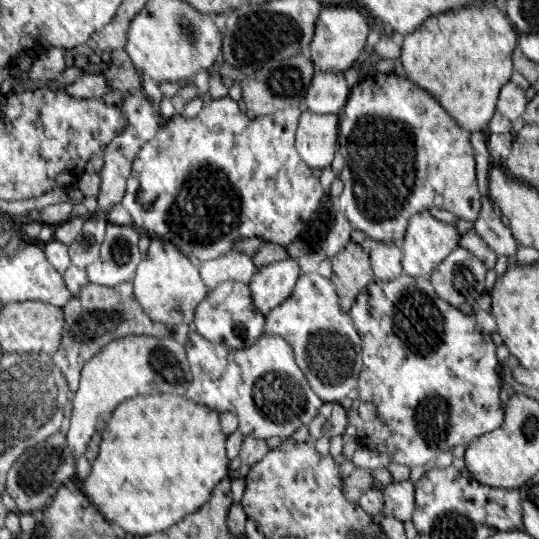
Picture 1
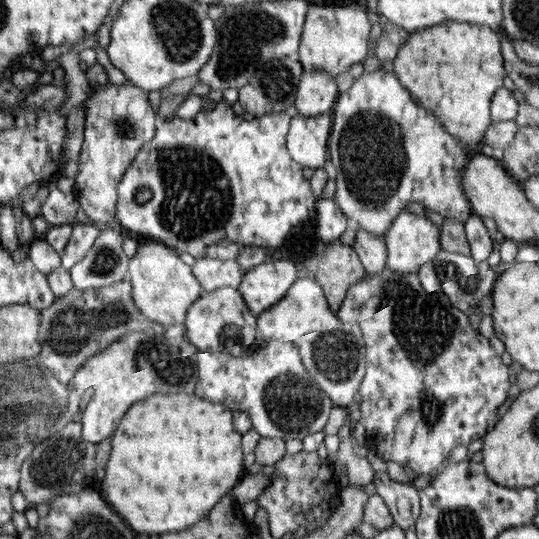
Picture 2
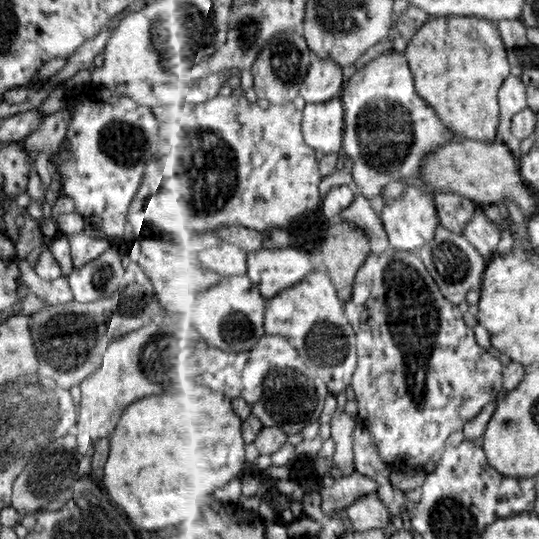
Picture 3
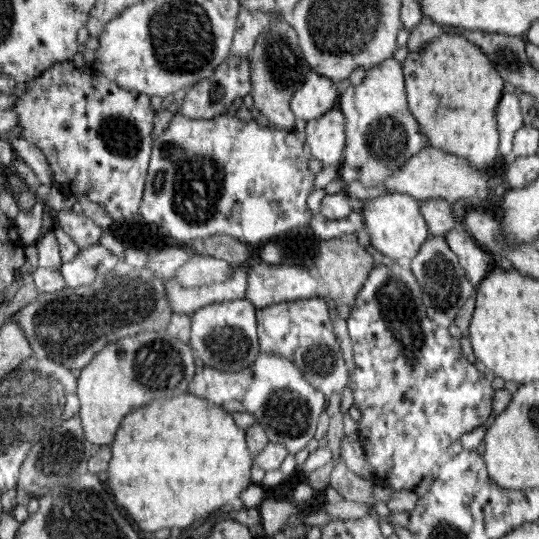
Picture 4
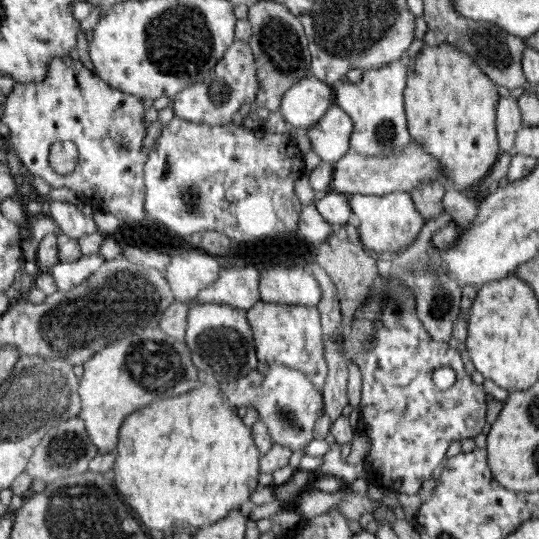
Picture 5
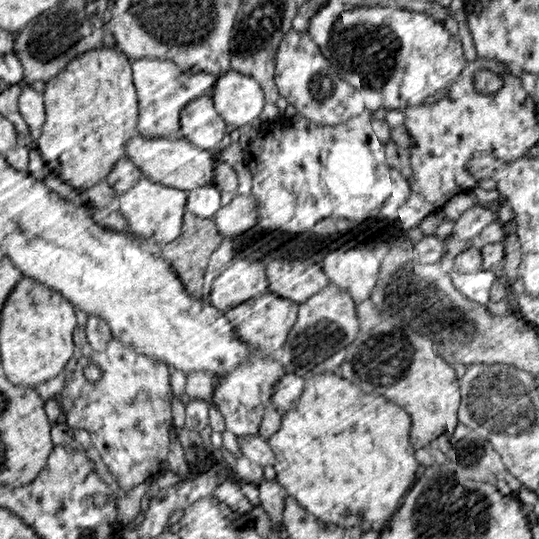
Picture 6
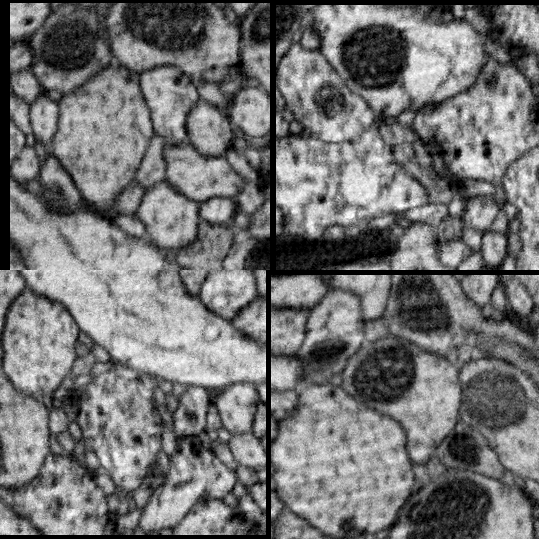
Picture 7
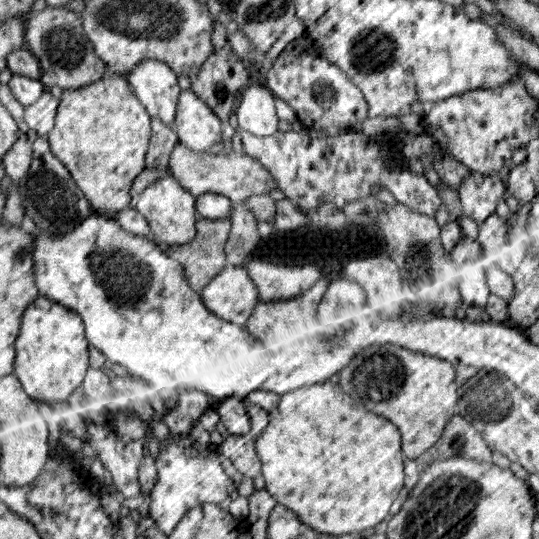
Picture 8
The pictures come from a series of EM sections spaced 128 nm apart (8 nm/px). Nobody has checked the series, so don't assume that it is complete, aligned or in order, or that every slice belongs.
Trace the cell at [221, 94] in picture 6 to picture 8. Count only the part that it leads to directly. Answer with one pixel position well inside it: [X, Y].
[257, 115]

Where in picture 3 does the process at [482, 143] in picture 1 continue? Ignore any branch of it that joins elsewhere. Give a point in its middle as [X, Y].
[482, 233]

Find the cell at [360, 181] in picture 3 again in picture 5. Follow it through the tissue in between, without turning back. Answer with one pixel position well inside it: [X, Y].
[377, 104]

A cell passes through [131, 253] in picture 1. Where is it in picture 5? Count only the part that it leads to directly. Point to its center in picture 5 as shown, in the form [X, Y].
[68, 276]

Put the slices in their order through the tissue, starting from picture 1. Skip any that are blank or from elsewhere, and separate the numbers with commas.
1, 2, 3, 4, 5, 6, 7, 8

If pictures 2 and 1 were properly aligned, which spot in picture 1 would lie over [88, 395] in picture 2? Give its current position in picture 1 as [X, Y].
[80, 397]

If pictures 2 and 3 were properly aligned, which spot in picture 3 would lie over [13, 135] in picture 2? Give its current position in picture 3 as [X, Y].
[19, 146]

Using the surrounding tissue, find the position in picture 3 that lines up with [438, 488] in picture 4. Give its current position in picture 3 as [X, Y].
[440, 475]

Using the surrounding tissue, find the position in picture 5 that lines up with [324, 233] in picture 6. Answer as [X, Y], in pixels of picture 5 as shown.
[213, 240]

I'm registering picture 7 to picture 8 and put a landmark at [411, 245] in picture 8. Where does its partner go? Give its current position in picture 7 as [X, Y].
[413, 251]

